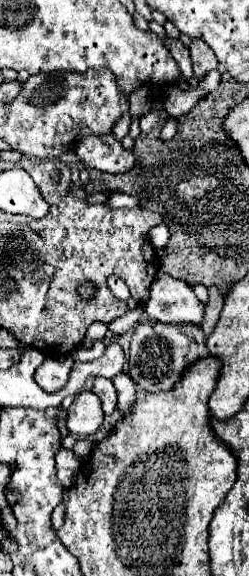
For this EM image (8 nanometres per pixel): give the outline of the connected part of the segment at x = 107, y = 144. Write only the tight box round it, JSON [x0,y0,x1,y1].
[75,135,135,173]

